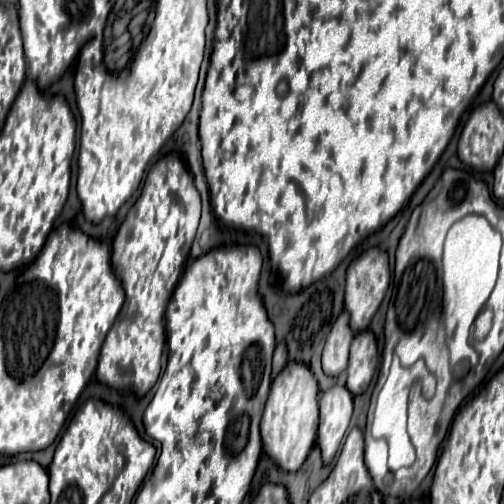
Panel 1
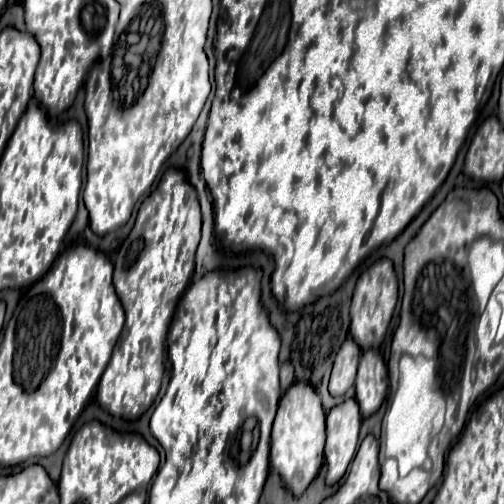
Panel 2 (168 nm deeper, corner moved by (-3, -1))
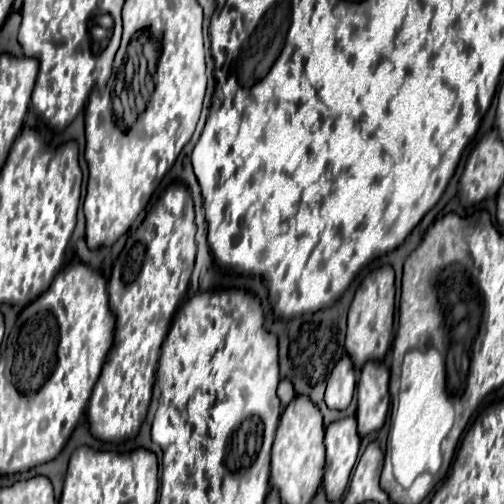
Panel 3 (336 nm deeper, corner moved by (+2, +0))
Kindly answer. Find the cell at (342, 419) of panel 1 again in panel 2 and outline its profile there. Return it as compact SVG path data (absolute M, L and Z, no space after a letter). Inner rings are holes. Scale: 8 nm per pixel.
M353 398L333 406L327 412L327 442L325 442L325 464L327 484L333 486L345 474L349 462L357 452L357 438L361 426L359 404Z

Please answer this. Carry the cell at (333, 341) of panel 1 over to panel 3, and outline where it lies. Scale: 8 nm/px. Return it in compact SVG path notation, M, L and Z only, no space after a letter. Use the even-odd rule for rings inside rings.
M342 357L332 373L328 375L328 387L326 387L326 405L336 411L344 411L352 397L356 387L356 371L348 357Z

